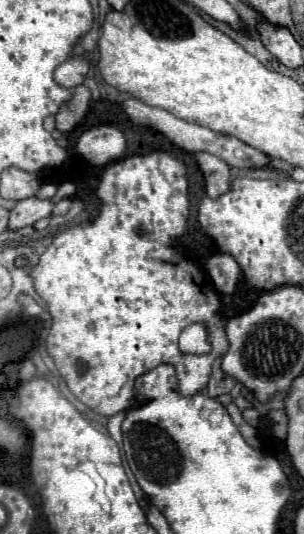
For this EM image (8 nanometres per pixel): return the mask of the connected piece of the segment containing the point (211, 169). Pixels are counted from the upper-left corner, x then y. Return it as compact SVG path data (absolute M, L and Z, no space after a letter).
M196 153L196 159L206 179L206 195L210 199L216 199L228 193L230 177L232 177L230 167L224 161L220 161L220 157L214 157L210 153Z

